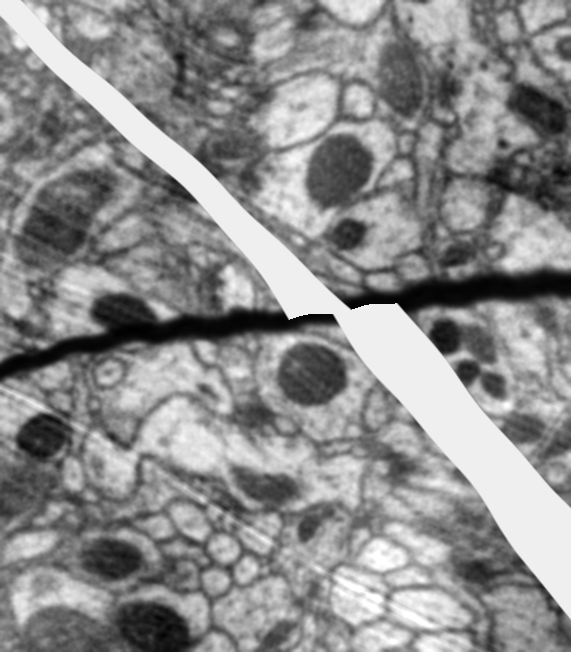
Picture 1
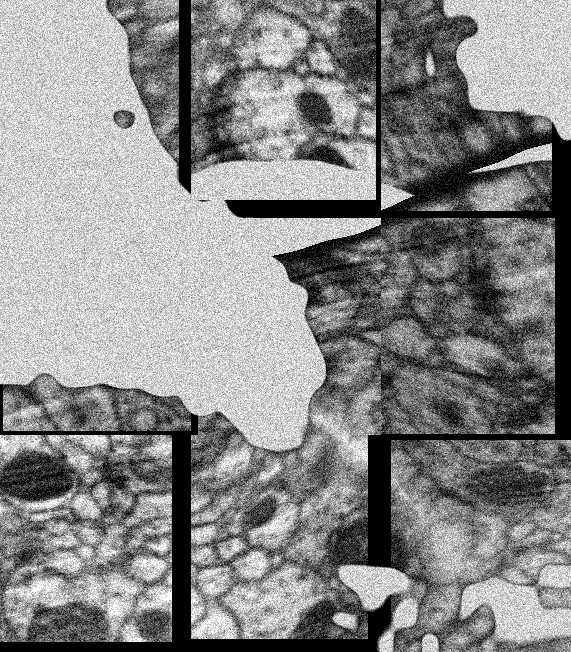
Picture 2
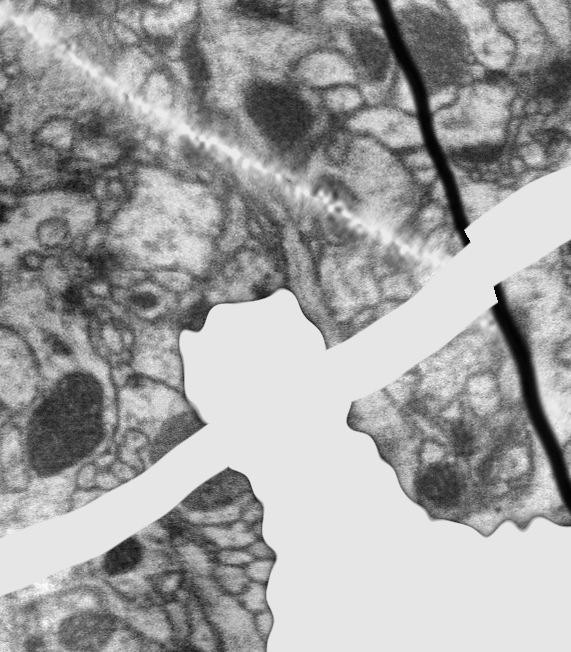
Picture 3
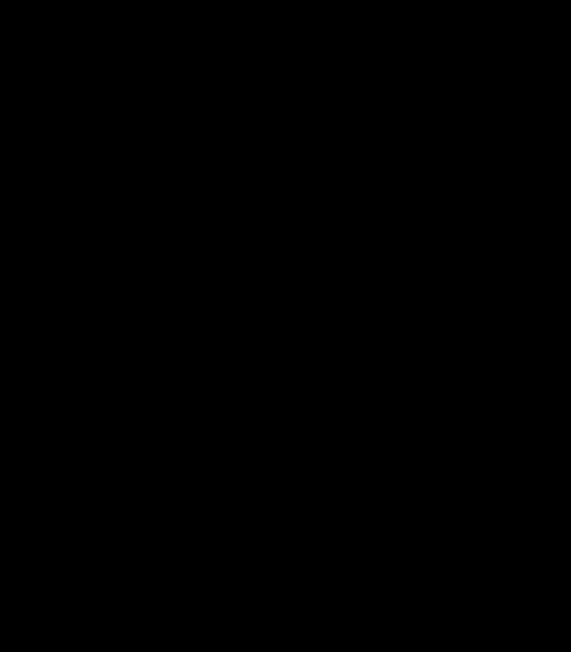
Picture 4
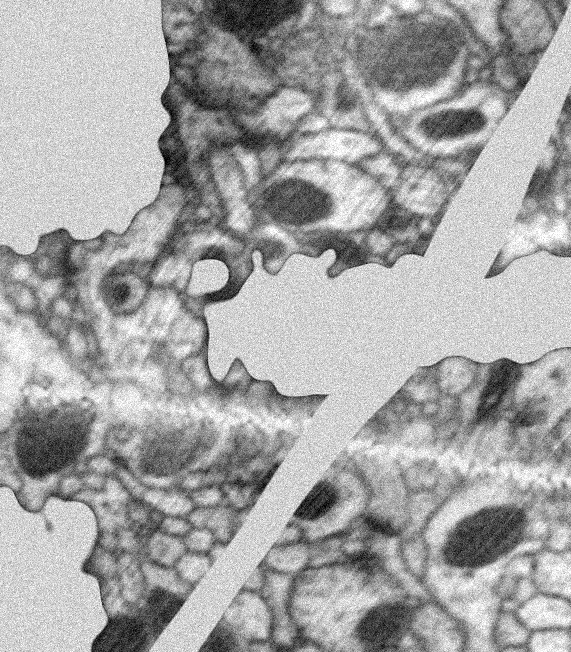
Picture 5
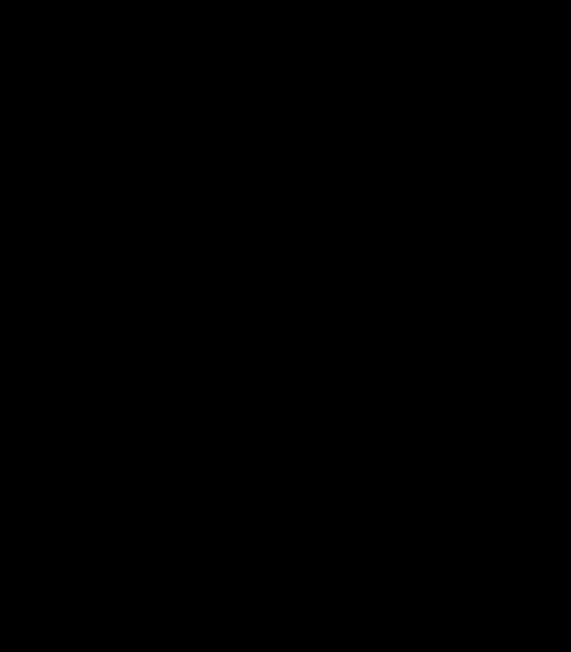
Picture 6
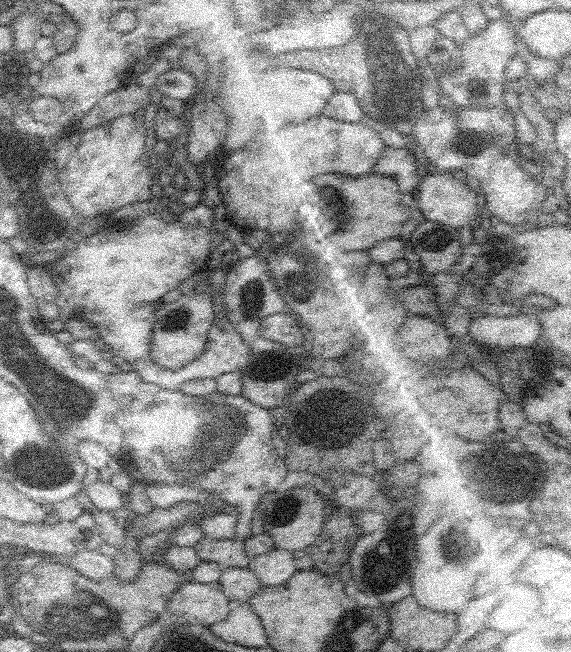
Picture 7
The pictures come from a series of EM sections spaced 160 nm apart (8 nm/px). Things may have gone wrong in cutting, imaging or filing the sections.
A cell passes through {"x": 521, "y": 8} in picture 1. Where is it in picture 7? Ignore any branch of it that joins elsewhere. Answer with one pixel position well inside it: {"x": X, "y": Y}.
{"x": 479, "y": 81}

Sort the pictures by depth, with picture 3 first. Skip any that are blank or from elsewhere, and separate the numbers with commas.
3, 5, 7, 2, 1

